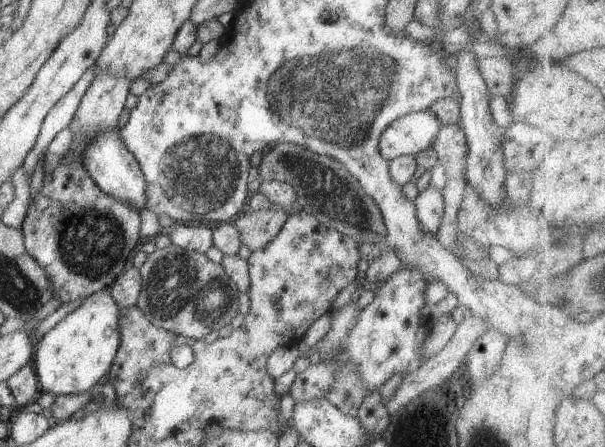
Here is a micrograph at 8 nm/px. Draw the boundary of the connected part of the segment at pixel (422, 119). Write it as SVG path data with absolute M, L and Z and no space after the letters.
M430 110L412 112L393 121L382 133L379 148L388 160L415 156L432 147L443 123Z

